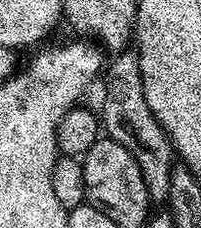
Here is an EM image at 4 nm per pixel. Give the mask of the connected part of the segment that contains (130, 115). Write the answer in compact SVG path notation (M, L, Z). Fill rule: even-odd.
M123 50L111 60L114 61L111 64L109 61L104 68L106 93L102 96L100 107L101 127L109 139L120 142L120 146L124 146L124 150L136 158L140 174L144 174L144 186L148 188L151 201L158 206L165 205L170 195L172 170L176 163L175 150L160 122L156 122L152 110L148 110L137 51Z

